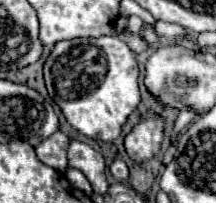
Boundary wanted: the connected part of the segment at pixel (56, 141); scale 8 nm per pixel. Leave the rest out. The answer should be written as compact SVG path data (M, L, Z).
M56 132L56 134L52 134L52 136L46 138L46 140L42 140L42 142L36 146L36 154L38 154L38 158L40 158L44 164L52 166L54 170L66 172L66 168L68 168L68 160L66 160L68 144L70 144L70 140L68 140L62 132Z

